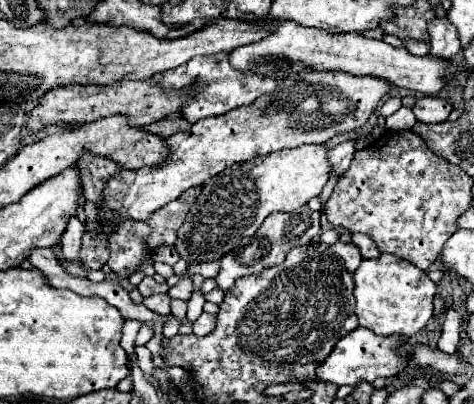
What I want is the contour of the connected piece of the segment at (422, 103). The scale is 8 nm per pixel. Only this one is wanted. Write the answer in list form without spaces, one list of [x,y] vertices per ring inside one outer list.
[[[422,96],[416,100],[416,106],[414,106],[416,120],[424,122],[424,124],[444,122],[444,120],[448,120],[450,112],[452,112],[452,104],[448,100],[436,98],[436,96]]]

